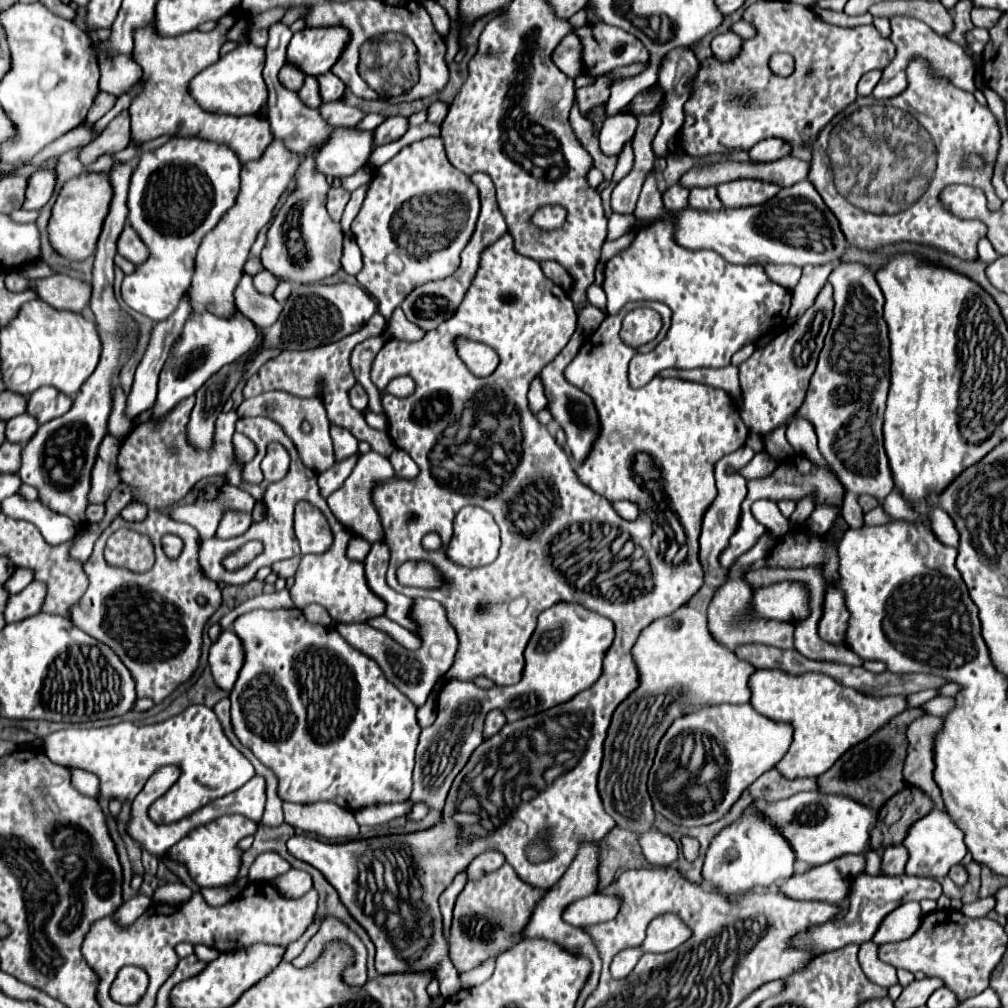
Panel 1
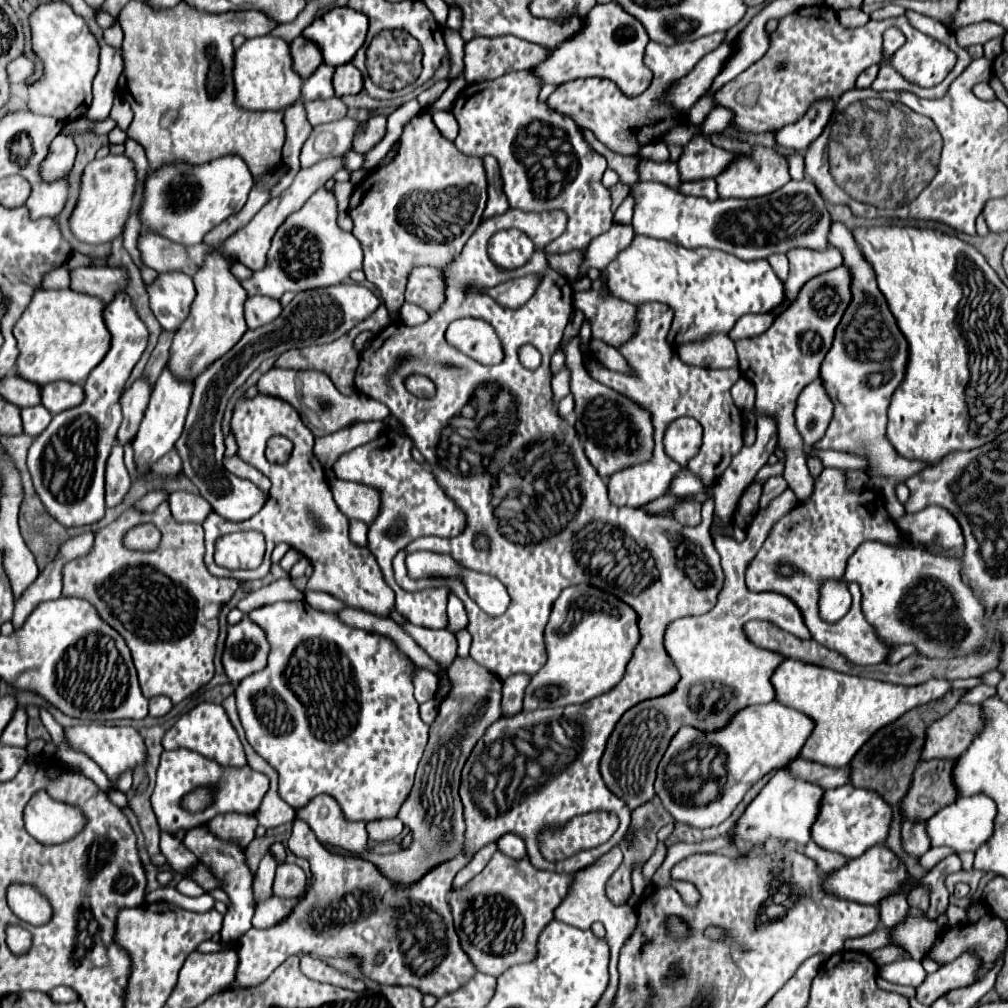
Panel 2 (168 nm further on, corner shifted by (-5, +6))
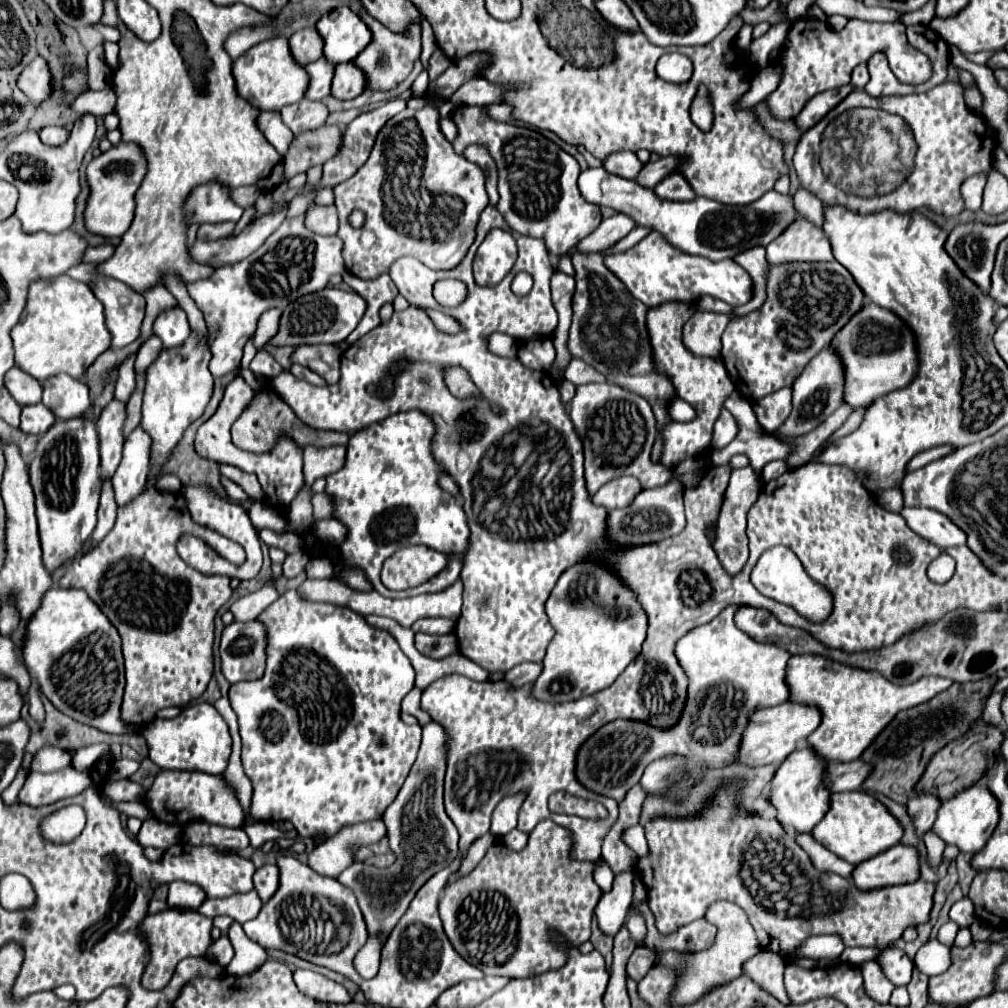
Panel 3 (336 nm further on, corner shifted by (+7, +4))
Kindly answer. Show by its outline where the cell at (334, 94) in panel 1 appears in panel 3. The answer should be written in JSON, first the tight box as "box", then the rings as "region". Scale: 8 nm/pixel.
{"box":[333,63,367,99],"region":[[[343,63],[337,65],[335,69],[335,77],[333,77],[333,97],[337,99],[355,99],[359,97],[367,87],[367,79],[365,73],[353,65],[353,63]]]}

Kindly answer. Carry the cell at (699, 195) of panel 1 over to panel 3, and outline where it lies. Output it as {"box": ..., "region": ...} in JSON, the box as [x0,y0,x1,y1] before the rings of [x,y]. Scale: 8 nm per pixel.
{"box":[655,173,695,201],"region":[[[671,173],[659,185],[655,185],[655,193],[659,193],[659,197],[669,199],[669,201],[691,201],[691,199],[695,199],[691,185],[679,173]]]}

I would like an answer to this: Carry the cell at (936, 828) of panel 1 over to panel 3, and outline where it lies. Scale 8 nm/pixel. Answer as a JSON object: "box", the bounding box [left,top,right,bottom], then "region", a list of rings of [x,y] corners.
{"box":[933,781,999,853],"region":[[[979,781],[979,783],[971,785],[969,789],[957,793],[955,797],[947,799],[941,805],[941,809],[937,813],[937,821],[933,825],[933,831],[945,843],[957,845],[963,853],[977,853],[977,851],[981,851],[985,847],[985,843],[991,837],[997,823],[999,823],[999,801],[987,789],[985,781]]]}

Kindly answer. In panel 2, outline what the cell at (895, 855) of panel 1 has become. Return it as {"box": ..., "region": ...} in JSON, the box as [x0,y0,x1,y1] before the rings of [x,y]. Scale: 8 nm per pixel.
{"box":[901,821,929,857],"region":[[[905,821],[903,827],[901,827],[901,841],[903,841],[903,849],[909,855],[921,857],[929,849],[929,839],[927,839],[927,833],[925,833],[925,823]]]}

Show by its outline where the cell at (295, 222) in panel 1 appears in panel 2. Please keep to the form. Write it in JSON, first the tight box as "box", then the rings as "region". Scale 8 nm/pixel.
{"box":[241,187,363,299],"region":[[[321,187],[307,203],[291,213],[277,229],[267,263],[261,271],[255,271],[251,279],[241,281],[249,295],[269,295],[279,299],[285,291],[305,291],[315,287],[329,287],[345,281],[351,271],[363,267],[363,251],[359,241],[337,225],[337,201],[331,191]]]}

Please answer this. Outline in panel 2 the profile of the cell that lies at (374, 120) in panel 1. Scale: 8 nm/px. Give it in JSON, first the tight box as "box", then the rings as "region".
{"box":[301,117,361,167],"region":[[[345,117],[341,121],[331,121],[327,125],[313,127],[309,139],[301,149],[301,167],[311,167],[325,157],[349,151],[359,125],[361,121]]]}

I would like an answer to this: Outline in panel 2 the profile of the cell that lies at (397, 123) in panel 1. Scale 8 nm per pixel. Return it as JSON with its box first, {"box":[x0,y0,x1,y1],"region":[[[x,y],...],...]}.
{"box":[353,115,387,153],"region":[[[375,115],[369,121],[361,123],[355,139],[353,139],[353,151],[367,153],[371,151],[381,139],[387,135],[387,115]]]}

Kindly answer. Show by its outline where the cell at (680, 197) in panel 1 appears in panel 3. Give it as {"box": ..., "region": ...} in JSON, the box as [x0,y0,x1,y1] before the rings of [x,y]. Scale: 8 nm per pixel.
{"box":[603,151,643,179],"region":[[[615,151],[611,155],[607,155],[603,159],[603,167],[609,171],[609,173],[615,173],[619,177],[625,177],[625,179],[635,179],[637,173],[641,171],[643,163],[637,159],[635,153],[631,151]]]}

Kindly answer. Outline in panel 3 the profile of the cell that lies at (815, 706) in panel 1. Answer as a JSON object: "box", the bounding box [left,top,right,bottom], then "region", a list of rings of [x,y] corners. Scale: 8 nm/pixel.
{"box":[787,655,953,761],"region":[[[795,655],[787,665],[787,685],[791,689],[789,701],[799,701],[805,705],[811,703],[823,713],[819,729],[807,739],[809,747],[821,753],[821,757],[827,761],[853,761],[861,757],[861,753],[899,711],[929,701],[937,693],[947,691],[953,681],[931,675],[909,685],[895,685],[879,671],[849,667],[821,655]]]}

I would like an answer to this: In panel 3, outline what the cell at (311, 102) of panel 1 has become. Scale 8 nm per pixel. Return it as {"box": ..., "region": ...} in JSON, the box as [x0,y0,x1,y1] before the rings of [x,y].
{"box":[305,57,335,101],"region":[[[321,57],[319,61],[309,63],[305,69],[311,77],[305,97],[311,101],[321,101],[323,97],[327,97],[331,93],[331,79],[335,73],[335,65],[331,65],[325,57]]]}

